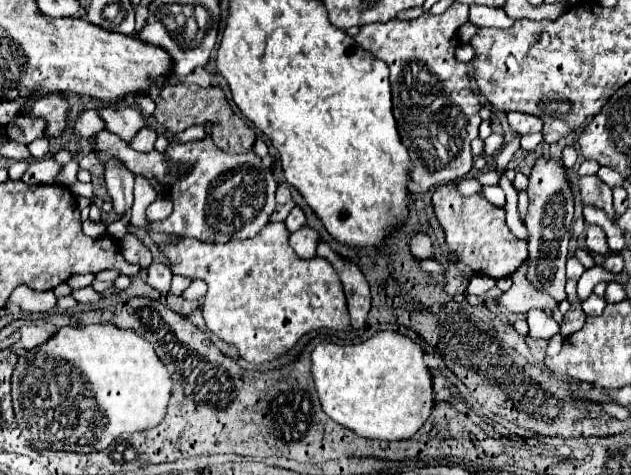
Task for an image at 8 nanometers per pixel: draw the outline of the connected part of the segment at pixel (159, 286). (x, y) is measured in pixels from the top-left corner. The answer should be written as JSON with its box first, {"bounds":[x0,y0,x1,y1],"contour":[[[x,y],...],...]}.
{"bounds":[148,263,172,293],"contour":[[[152,263],[148,267],[148,285],[160,293],[166,293],[172,283],[172,271],[166,263]]]}

